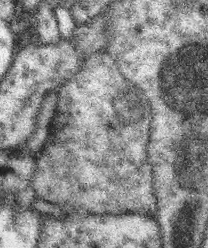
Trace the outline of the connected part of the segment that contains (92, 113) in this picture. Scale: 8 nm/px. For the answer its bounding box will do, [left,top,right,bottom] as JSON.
[30,51,157,219]

